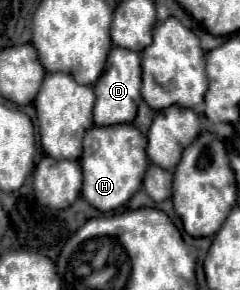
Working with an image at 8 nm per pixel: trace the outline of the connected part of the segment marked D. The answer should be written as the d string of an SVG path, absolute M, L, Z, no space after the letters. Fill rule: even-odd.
M114 46L110 50L110 56L106 60L104 74L94 84L96 104L94 104L94 124L96 126L110 126L110 124L122 124L122 122L134 122L138 104L142 100L140 96L140 84L142 84L142 68L140 68L140 54Z

